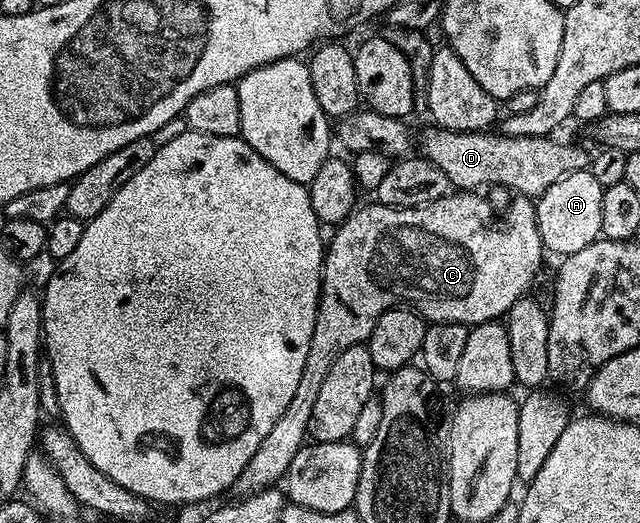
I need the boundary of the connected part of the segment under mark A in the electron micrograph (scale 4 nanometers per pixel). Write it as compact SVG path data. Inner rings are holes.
M591 168L574 171L558 183L546 187L546 191L535 198L538 233L549 254L567 255L590 247L590 243L602 237L602 195L605 186L594 179Z

